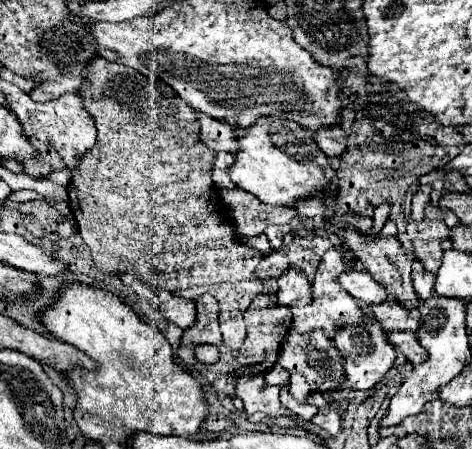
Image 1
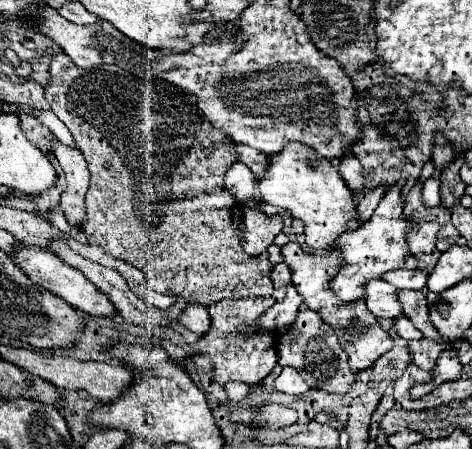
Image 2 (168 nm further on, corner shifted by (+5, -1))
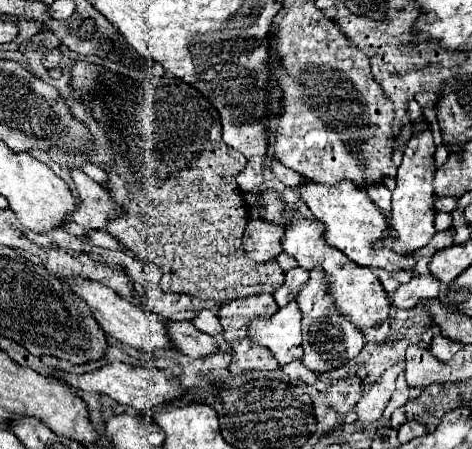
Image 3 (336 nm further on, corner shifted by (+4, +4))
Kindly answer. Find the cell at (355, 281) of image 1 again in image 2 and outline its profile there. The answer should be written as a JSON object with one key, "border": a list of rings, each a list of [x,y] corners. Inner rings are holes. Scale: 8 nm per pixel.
{"border":[[[367,280],[363,286],[363,298],[367,308],[377,318],[395,318],[403,314],[401,304],[397,300],[397,288],[385,280]]]}

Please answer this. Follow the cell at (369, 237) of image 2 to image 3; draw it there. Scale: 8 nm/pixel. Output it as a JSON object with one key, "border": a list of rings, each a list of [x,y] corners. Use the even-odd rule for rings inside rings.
{"border":[[[420,121],[412,123],[412,139],[406,145],[402,165],[398,167],[396,175],[396,189],[392,191],[392,213],[390,213],[390,227],[392,227],[392,237],[384,237],[382,241],[376,243],[376,247],[388,247],[398,253],[412,253],[420,247],[424,247],[434,235],[434,187],[432,179],[436,173],[436,145],[432,139],[432,131],[422,131]]]}

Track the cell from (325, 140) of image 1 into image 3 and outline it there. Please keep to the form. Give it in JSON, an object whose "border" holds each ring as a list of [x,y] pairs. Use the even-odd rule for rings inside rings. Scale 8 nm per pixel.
{"border":[[[368,185],[366,193],[368,193],[370,201],[380,207],[380,211],[384,211],[384,213],[392,211],[392,205],[390,205],[392,193],[390,193],[390,189],[386,189],[386,185]]]}

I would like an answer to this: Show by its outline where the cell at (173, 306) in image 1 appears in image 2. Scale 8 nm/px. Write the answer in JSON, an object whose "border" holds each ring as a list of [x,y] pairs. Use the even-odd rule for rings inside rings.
{"border":[[[187,304],[185,310],[179,314],[177,318],[187,330],[195,332],[195,334],[205,334],[209,330],[209,312],[205,306],[199,306],[199,304]]]}

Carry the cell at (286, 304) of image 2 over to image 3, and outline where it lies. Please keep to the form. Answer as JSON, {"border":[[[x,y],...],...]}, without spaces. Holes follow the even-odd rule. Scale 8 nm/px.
{"border":[[[288,303],[268,319],[254,319],[248,333],[252,343],[268,347],[280,365],[302,359],[300,309],[296,303]]]}

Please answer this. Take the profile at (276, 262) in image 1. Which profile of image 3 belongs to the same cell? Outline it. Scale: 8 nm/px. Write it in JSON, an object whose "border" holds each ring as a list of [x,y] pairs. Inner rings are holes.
{"border":[[[296,267],[296,269],[288,271],[282,287],[274,293],[278,307],[286,307],[288,303],[296,301],[296,295],[300,293],[300,287],[304,287],[304,283],[308,283],[308,271],[306,269]]]}

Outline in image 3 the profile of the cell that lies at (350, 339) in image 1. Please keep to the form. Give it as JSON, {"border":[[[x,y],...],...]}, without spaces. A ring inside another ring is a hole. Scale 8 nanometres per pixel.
{"border":[[[262,191],[260,193],[260,203],[262,203],[262,219],[284,225],[284,237],[282,237],[282,247],[284,253],[294,257],[302,269],[314,269],[322,267],[328,277],[330,293],[342,311],[346,319],[350,319],[358,329],[362,331],[364,337],[374,337],[376,341],[384,341],[390,333],[390,323],[388,323],[388,295],[382,289],[382,283],[378,277],[372,273],[368,267],[360,267],[352,263],[342,251],[336,247],[328,247],[324,243],[324,225],[318,219],[306,219],[296,213],[296,207],[290,207],[276,191]]]}

